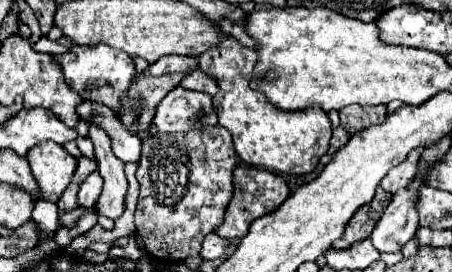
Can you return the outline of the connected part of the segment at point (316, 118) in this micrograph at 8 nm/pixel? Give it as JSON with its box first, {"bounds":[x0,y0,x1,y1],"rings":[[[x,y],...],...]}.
{"bounds":[198,36,332,174],"rings":[[[226,36],[218,46],[212,46],[201,54],[198,62],[199,69],[218,82],[214,108],[220,126],[230,130],[240,160],[284,174],[308,174],[318,166],[320,156],[328,152],[332,136],[328,114],[320,106],[312,106],[310,112],[282,112],[270,104],[262,92],[252,90],[250,76],[256,66],[256,50],[250,50],[236,38]]]}

